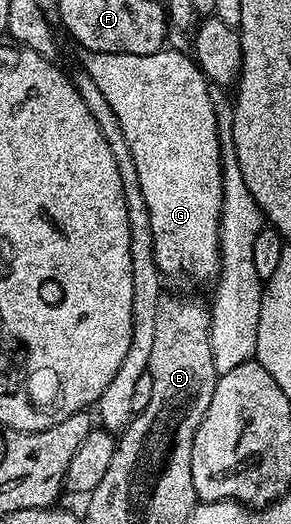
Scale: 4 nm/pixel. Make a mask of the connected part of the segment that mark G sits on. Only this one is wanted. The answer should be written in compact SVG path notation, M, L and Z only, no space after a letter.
M164 47L158 49L156 53L149 55L125 55L124 53L92 53L90 51L82 54L82 72L97 83L101 95L105 95L105 100L109 102L109 107L113 107L113 115L117 115L117 120L121 123L121 131L125 131L125 143L129 143L129 151L133 151L133 163L137 163L137 183L141 183L141 195L145 195L145 207L149 207L149 223L153 223L153 247L155 248L155 258L160 274L164 278L172 277L175 281L211 281L214 282L219 275L219 220L221 219L221 203L223 202L223 180L221 171L221 147L219 146L219 117L215 114L215 101L211 98L213 92L202 71L190 56L178 53L175 49Z

